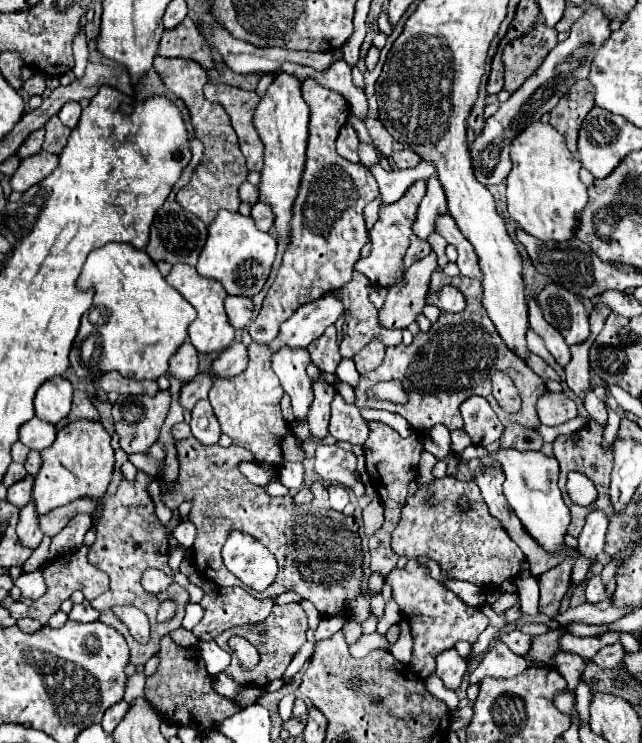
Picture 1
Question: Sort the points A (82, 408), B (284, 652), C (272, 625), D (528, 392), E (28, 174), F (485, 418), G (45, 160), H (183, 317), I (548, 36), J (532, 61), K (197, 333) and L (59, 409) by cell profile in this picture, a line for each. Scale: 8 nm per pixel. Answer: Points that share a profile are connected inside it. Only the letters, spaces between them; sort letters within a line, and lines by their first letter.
A
B C
D
E G
F
H
I J
K
L

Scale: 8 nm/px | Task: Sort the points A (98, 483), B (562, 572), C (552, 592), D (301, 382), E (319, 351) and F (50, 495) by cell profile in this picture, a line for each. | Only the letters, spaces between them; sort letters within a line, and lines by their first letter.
A F
B C
D
E

